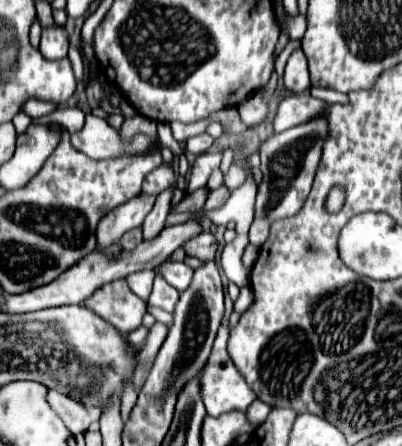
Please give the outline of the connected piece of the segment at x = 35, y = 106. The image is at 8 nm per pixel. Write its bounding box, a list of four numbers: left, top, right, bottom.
[25,100,55,118]

